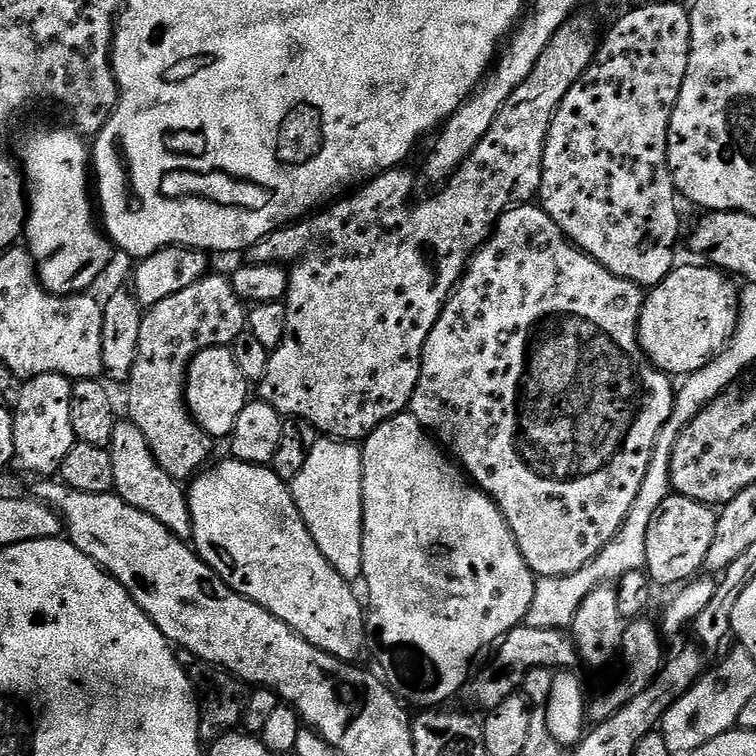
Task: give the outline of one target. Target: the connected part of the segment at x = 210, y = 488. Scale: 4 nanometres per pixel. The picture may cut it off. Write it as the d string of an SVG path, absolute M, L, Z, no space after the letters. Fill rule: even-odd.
M235 458L227 459L222 461L221 464L213 463L211 466L205 467L191 481L190 487L187 489L188 505L192 515L191 543L194 545L197 553L235 592L250 598L255 604L262 606L267 612L274 614L282 622L286 622L286 626L293 628L299 636L306 638L311 644L318 646L321 650L330 653L332 656L336 656L339 660L355 661L357 659L355 656L359 654L360 647L365 647L366 644L366 612L362 607L361 597L359 600L356 597L355 590L352 589L355 587L349 581L344 580L342 574L338 574L338 570L334 570L332 563L322 554L318 542L314 542L314 538L310 534L310 530L294 502L292 489L286 481L278 478L278 474L273 472L271 467L262 464L247 464Z

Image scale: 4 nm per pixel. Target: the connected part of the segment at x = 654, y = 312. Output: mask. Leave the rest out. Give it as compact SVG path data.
M703 263L683 264L645 295L640 311L642 350L654 367L673 378L693 376L709 364L730 342L740 317L741 289L729 273Z

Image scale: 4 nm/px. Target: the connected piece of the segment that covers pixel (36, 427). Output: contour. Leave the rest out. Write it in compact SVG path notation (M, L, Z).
M51 372L25 379L20 385L20 397L14 405L15 463L21 464L36 478L48 478L59 473L60 463L78 441L74 426L70 426L70 398L73 381Z

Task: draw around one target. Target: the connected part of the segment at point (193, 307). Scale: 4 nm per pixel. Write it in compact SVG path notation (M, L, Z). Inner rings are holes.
M227 275L203 276L194 286L186 286L186 290L178 290L178 294L170 294L170 298L162 298L154 307L147 309L142 318L142 331L138 333L138 358L134 362L134 370L128 375L128 412L127 419L146 434L150 442L150 450L162 470L176 480L188 482L193 479L213 459L213 437L202 431L192 417L192 411L184 401L184 384L188 381L188 367L199 352L207 348L227 348L232 345L238 334L246 331L246 304L236 293L236 287Z

